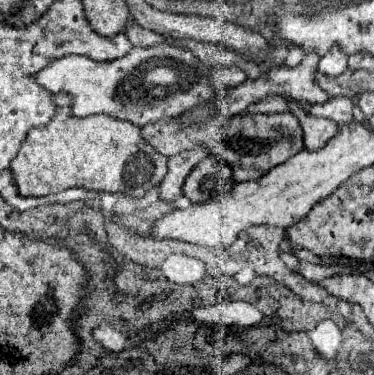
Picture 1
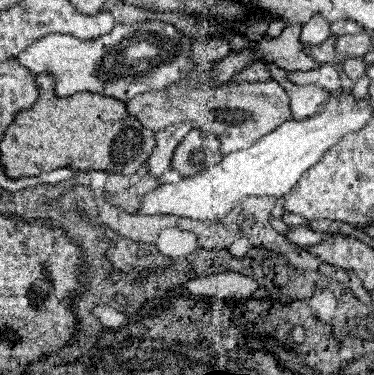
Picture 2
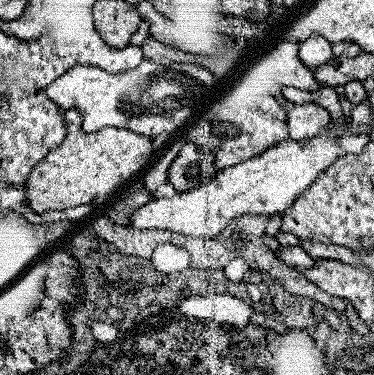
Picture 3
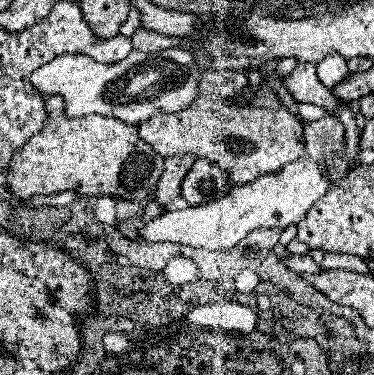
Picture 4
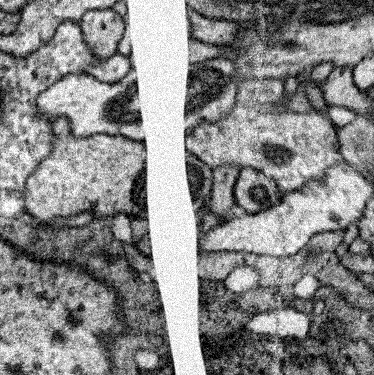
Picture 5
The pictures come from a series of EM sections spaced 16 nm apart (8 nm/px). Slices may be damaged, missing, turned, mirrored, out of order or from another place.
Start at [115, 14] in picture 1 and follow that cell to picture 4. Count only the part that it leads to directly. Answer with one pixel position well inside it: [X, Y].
[105, 11]

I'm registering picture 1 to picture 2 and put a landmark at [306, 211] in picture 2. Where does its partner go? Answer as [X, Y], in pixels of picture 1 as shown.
[314, 244]

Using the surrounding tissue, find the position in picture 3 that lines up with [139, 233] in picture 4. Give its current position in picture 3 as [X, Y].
[126, 220]

